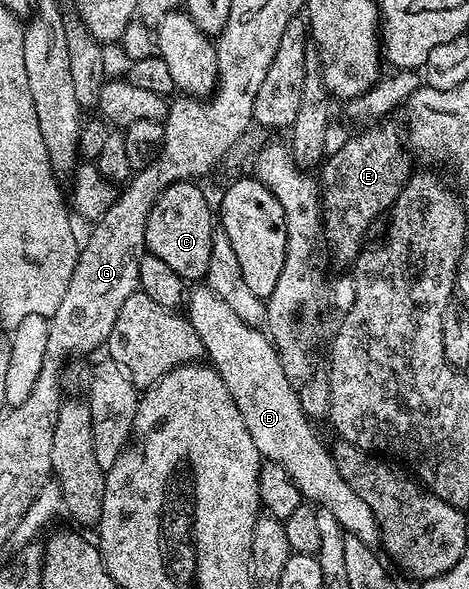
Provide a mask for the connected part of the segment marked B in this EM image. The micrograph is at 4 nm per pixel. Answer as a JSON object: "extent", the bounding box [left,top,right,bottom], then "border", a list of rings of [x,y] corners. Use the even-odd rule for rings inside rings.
{"extent":[185,283,381,547],"border":[[[197,283],[188,290],[186,307],[185,315],[198,332],[210,364],[227,383],[227,391],[235,399],[235,407],[239,407],[239,415],[243,415],[243,423],[247,423],[247,431],[262,459],[279,463],[295,479],[302,498],[331,511],[350,538],[370,547],[380,546],[381,532],[371,507],[339,475],[330,446],[317,438],[314,422],[303,411],[301,394],[287,371],[283,371],[277,348],[268,336],[260,328],[243,323],[208,284]]]}

